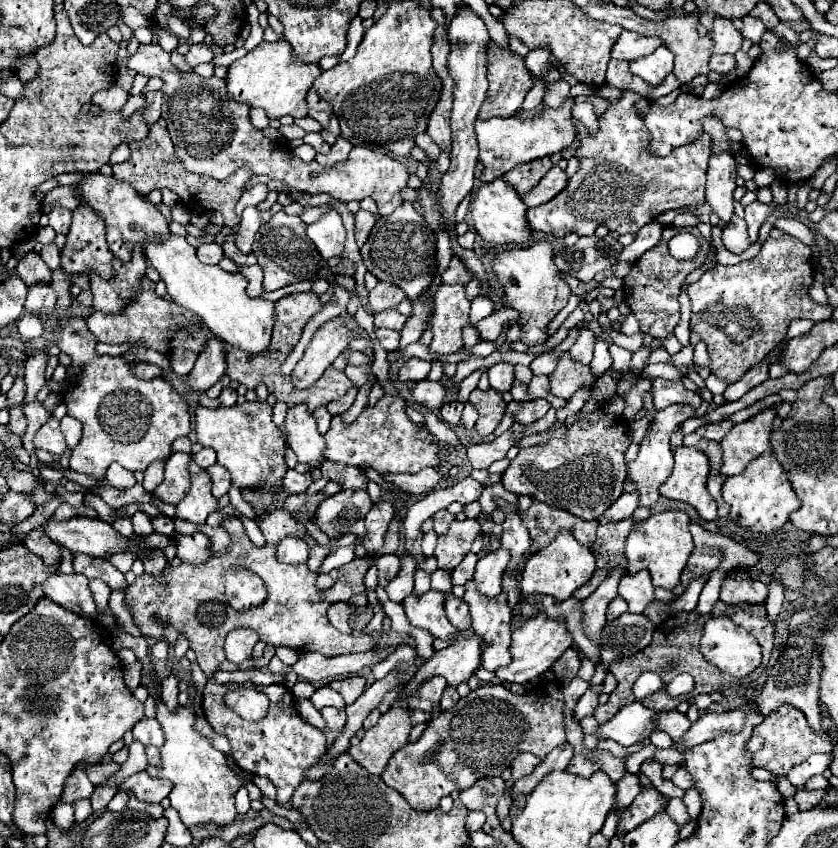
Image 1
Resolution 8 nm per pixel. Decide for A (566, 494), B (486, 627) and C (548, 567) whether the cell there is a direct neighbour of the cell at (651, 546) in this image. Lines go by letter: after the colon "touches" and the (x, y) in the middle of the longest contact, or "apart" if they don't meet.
A: apart
B: apart
C: apart

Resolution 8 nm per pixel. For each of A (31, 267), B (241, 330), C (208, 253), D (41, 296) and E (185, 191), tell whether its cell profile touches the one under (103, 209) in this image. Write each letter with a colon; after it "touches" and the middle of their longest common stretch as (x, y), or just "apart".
A: apart
B: touches (153, 236)
C: apart
D: apart
E: touches (130, 184)

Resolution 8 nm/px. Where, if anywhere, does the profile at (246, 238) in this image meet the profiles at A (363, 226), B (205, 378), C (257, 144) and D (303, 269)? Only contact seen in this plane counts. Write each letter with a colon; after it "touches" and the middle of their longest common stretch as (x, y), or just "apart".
A: apart
B: apart
C: apart
D: touches (254, 237)

